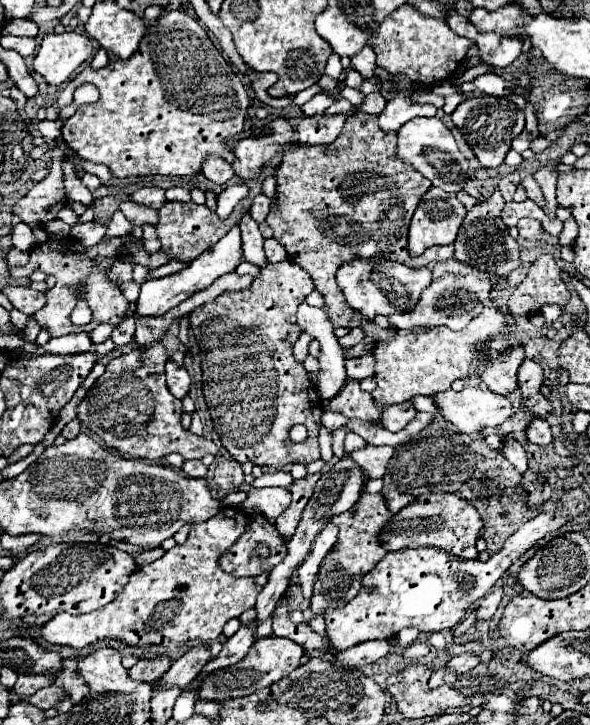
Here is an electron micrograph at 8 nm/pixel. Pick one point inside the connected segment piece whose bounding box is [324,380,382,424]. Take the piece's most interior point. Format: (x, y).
(352, 402)

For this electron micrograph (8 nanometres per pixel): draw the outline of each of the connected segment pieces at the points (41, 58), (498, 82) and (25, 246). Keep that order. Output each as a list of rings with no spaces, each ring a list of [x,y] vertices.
[[[78,32],[48,34],[32,62],[34,70],[44,76],[50,86],[70,80],[76,68],[92,56],[90,38]]]
[[[484,74],[484,76],[478,76],[474,80],[474,86],[484,92],[484,94],[492,94],[492,96],[506,96],[510,94],[510,84],[506,80],[502,80],[500,76],[496,74]]]
[[[20,222],[18,226],[14,226],[12,230],[12,246],[22,250],[22,252],[30,252],[34,246],[34,236],[32,236],[32,228],[24,222]]]

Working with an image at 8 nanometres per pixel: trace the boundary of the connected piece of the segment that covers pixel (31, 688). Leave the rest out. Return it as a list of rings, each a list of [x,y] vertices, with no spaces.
[[[24,674],[24,676],[18,676],[18,682],[14,684],[12,690],[18,696],[32,696],[40,688],[46,688],[50,684],[54,684],[54,678],[48,674]]]

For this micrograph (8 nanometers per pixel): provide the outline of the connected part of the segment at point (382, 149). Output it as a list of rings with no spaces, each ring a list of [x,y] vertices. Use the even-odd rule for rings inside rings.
[[[356,112],[354,116],[350,116],[340,136],[332,144],[286,146],[282,162],[276,170],[276,180],[278,180],[278,190],[276,198],[272,200],[272,210],[266,222],[268,226],[272,226],[274,238],[280,244],[284,244],[288,258],[312,276],[316,290],[324,296],[324,312],[328,314],[328,320],[334,326],[348,326],[354,316],[354,310],[348,306],[334,278],[336,270],[342,264],[356,258],[380,256],[386,260],[396,260],[410,268],[422,268],[440,260],[448,260],[454,254],[452,244],[448,244],[446,248],[430,248],[416,258],[408,254],[406,236],[408,236],[410,218],[420,198],[426,194],[426,190],[432,184],[418,170],[412,170],[412,166],[396,158],[396,132],[382,132],[376,122],[376,116],[372,114]]]

